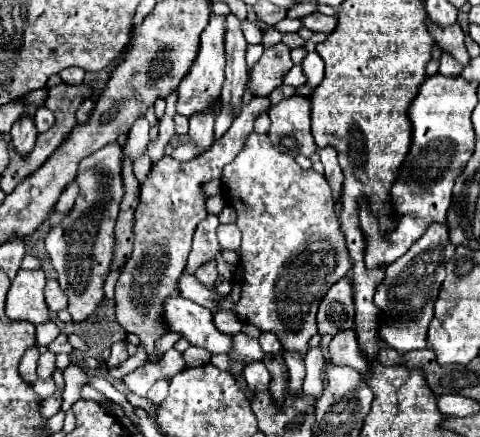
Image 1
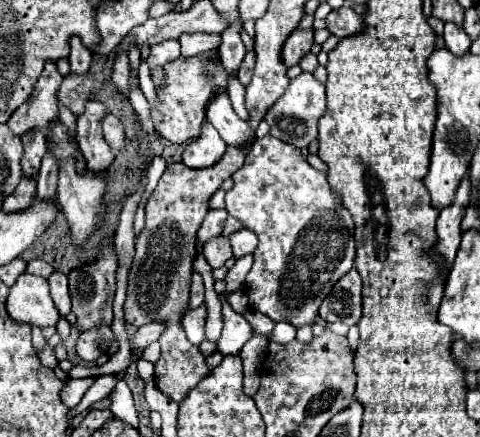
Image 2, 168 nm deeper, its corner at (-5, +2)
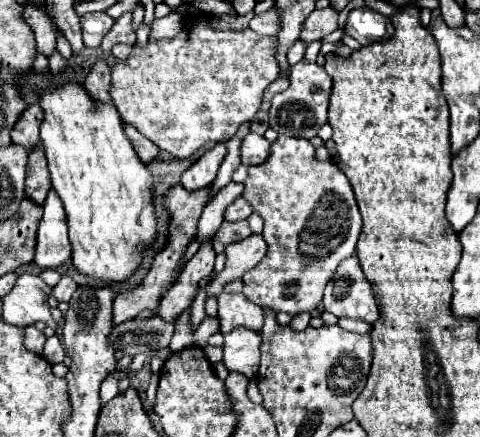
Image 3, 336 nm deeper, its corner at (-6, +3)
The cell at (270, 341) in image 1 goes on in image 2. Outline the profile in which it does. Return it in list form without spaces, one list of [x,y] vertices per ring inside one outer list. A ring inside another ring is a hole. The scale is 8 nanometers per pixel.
[[[277,322],[277,326],[275,326],[275,330],[269,334],[269,338],[271,340],[279,340],[281,344],[285,342],[291,342],[291,340],[295,340],[295,334],[297,334],[297,328],[295,326],[291,326],[291,324],[287,324],[287,322]]]

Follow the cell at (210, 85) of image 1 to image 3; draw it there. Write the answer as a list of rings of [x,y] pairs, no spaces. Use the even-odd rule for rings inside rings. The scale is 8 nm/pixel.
[[[248,133],[244,139],[242,139],[242,145],[240,145],[240,155],[242,155],[242,165],[258,165],[262,163],[266,157],[268,157],[268,151],[270,149],[270,143],[258,135],[258,133]]]

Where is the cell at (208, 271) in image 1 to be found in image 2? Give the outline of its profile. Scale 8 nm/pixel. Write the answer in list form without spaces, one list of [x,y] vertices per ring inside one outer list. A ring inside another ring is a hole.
[[[215,236],[215,238],[211,238],[203,246],[203,254],[205,254],[207,262],[211,264],[211,268],[221,268],[233,256],[229,236]]]

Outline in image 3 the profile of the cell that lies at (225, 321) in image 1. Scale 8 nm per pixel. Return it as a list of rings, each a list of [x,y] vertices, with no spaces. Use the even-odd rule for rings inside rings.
[[[236,327],[224,335],[224,365],[228,371],[244,373],[248,379],[256,377],[260,363],[260,335],[246,327]]]

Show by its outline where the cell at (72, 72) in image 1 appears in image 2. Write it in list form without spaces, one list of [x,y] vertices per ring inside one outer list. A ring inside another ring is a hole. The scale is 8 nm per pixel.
[[[71,38],[71,56],[69,56],[69,64],[71,64],[71,72],[75,74],[85,74],[89,70],[91,64],[91,52],[83,46],[81,38]]]

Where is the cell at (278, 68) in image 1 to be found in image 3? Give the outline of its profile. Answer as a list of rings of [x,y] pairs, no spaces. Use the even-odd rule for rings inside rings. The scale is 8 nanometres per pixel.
[[[332,7],[312,11],[308,15],[308,19],[304,21],[304,27],[302,27],[302,33],[300,33],[300,41],[310,45],[312,41],[318,41],[318,39],[326,37],[328,33],[336,31],[338,29],[336,19],[338,19],[338,13]]]

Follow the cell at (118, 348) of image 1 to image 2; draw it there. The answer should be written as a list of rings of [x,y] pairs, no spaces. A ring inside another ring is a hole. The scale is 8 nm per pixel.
[[[151,322],[151,324],[145,324],[145,326],[141,326],[139,330],[137,330],[137,334],[135,334],[135,346],[137,348],[145,348],[145,346],[149,346],[151,342],[155,342],[155,340],[159,340],[159,336],[163,334],[163,330],[165,330],[165,324],[163,322]]]

